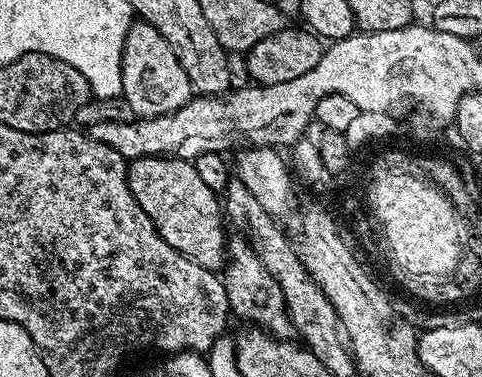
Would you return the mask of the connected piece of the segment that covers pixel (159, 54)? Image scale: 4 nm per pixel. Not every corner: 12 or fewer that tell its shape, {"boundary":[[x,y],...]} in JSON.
{"boundary":[[133,23],[122,97],[136,118],[177,112],[194,89],[170,42]]}

